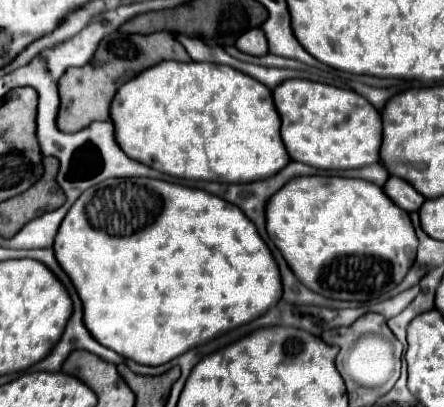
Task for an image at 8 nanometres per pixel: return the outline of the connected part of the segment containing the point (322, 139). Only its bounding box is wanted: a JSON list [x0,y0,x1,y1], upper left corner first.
[272,79,382,169]

